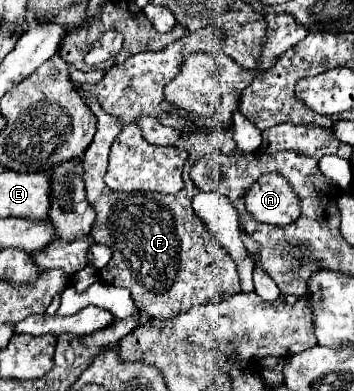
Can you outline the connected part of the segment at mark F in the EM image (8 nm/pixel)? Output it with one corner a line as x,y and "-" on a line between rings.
89,102
89,108
97,116
97,134
83,154
87,200
97,212
91,238
113,250
113,258
109,266
99,270
99,278
107,284
129,288
135,306
151,318
171,318
195,304
221,302
241,292
235,262
191,206
191,198
199,190
189,176
183,178
185,190
167,196
159,192
125,194
107,188
103,182
105,162
121,124
105,114
97,102

